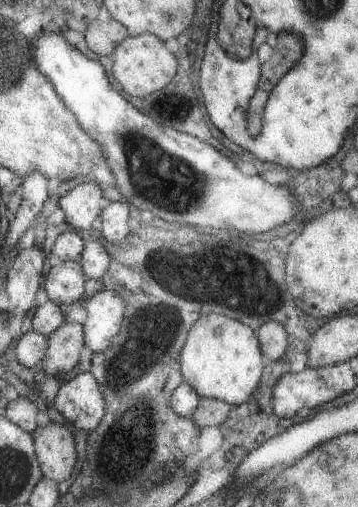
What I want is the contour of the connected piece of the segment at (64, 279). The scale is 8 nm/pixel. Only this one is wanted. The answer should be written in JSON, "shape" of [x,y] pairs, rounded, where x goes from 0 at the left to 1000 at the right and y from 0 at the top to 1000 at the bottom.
{"shape":[[[154,513],[134,525],[120,540],[120,570],[126,572],[134,590],[148,594],[148,598],[156,598],[159,604],[173,598],[179,602],[193,602],[226,586],[237,552],[240,546],[235,544],[218,515]]]}

